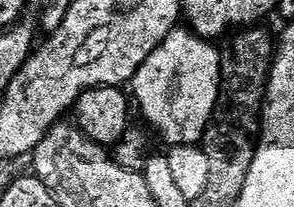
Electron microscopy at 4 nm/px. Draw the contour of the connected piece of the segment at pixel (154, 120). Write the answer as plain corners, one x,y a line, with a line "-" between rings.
188,29
171,31
154,53
142,61
130,84
130,95
144,114
143,122
153,132
156,130
168,145
190,147
199,144
216,113
220,96
220,47

